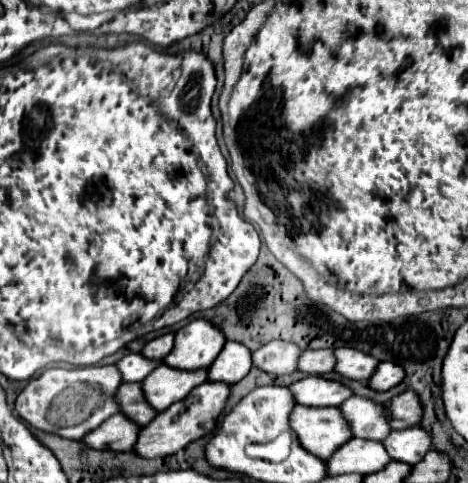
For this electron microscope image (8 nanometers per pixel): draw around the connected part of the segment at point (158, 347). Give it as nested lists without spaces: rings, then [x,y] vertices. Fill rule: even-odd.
[[[172,333],[160,335],[160,337],[152,339],[150,343],[146,343],[146,347],[142,349],[142,355],[146,359],[164,359],[166,353],[172,349],[172,343],[174,343],[174,335]]]

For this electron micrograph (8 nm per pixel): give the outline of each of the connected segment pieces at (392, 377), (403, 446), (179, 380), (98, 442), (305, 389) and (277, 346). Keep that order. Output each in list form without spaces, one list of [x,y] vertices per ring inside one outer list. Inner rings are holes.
[[[384,361],[376,367],[376,373],[372,373],[372,377],[366,383],[374,391],[388,391],[398,383],[402,383],[402,379],[404,379],[404,369],[400,365]]]
[[[416,425],[404,431],[388,433],[388,437],[382,443],[392,461],[416,465],[420,457],[424,457],[424,453],[430,451],[430,441],[432,441],[430,435]]]
[[[158,365],[144,381],[140,383],[144,387],[144,397],[148,397],[148,405],[156,409],[158,413],[168,409],[172,403],[182,401],[196,385],[206,381],[206,369],[182,373],[178,369],[168,369],[168,365]]]
[[[116,413],[108,417],[96,431],[84,435],[80,441],[88,445],[90,449],[98,451],[132,451],[136,439],[138,439],[140,427],[126,419],[122,413]]]
[[[306,377],[292,383],[290,393],[296,405],[304,407],[338,407],[344,399],[352,397],[352,391],[338,381],[328,381],[322,377]]]
[[[270,341],[252,353],[252,365],[270,375],[288,375],[296,371],[300,347],[288,341]]]

